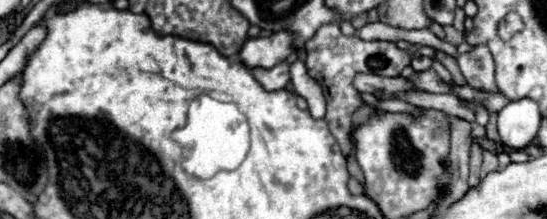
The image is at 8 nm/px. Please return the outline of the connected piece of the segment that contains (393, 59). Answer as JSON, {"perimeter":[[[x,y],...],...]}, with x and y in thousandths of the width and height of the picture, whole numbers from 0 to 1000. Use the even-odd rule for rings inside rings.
{"perimeter":[[[590,114],[580,132],[576,169],[561,187],[558,224],[558,306],[561,333],[590,397],[598,443],[598,525],[594,553],[601,598],[616,635],[616,680],[634,708],[645,680],[642,653],[642,516],[664,479],[653,416],[634,416],[634,361],[649,333],[686,333],[704,352],[726,352],[737,306],[748,297],[748,242],[733,233],[718,187],[664,187],[653,160],[627,160],[620,114]]]}

